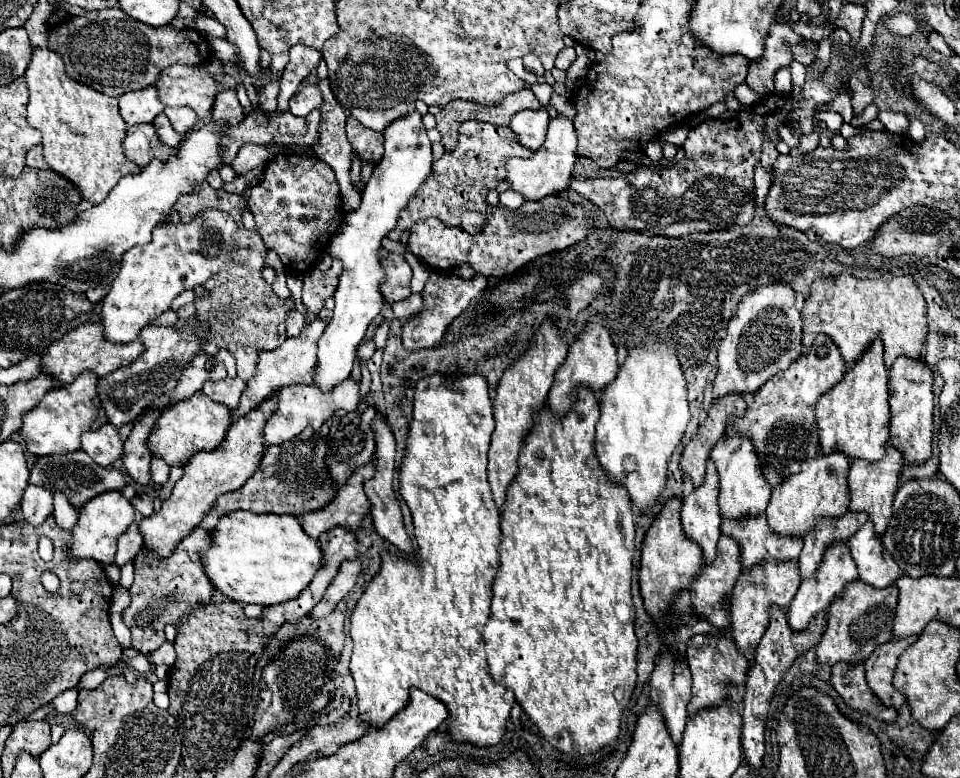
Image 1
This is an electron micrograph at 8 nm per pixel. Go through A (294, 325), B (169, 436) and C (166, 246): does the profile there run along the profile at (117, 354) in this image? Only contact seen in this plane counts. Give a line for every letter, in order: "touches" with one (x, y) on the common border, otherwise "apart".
A: apart
B: apart
C: touches (111, 341)

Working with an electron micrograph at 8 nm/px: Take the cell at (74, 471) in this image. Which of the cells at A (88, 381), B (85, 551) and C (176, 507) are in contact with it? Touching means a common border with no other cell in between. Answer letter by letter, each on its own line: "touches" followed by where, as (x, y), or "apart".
A: touches (57, 454)
B: touches (98, 495)
C: apart

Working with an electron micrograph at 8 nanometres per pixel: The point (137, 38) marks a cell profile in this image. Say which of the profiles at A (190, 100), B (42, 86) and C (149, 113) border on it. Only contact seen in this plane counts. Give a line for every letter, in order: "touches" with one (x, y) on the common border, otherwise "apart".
A: touches (173, 65)
B: touches (76, 80)
C: touches (134, 90)

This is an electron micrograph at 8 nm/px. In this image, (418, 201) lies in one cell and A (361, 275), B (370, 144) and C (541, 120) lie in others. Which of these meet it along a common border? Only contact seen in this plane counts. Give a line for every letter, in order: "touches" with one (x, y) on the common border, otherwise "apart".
A: touches (410, 198)
B: apart
C: touches (517, 141)

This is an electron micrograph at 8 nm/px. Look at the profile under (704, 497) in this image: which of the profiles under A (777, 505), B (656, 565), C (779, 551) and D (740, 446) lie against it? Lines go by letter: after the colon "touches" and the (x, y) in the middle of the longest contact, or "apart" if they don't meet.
A: apart
B: touches (688, 536)
C: touches (719, 526)
D: touches (718, 487)

